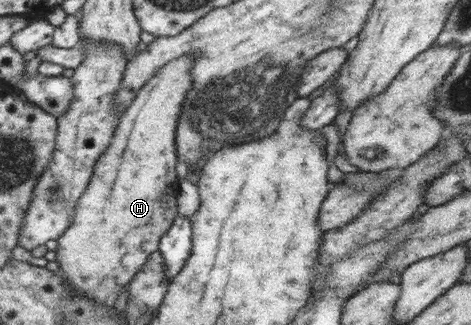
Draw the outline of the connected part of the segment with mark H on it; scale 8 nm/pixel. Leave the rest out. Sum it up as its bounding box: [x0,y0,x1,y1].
[56,54,193,306]

